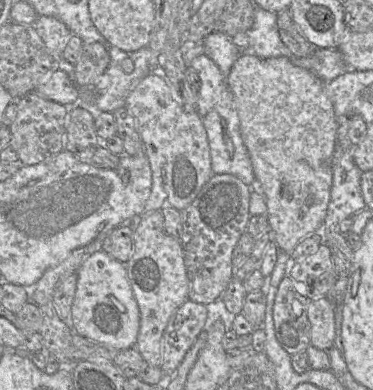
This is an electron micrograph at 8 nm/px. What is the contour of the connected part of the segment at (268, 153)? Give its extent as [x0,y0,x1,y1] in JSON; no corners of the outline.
[226,51,338,253]

